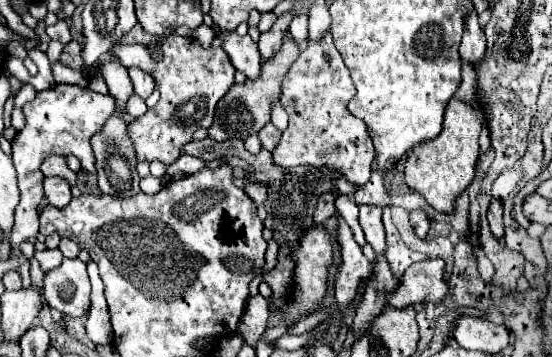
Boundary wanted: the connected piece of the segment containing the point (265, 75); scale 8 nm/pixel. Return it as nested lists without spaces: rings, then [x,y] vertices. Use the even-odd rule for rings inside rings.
[[[286,34],[286,40],[282,44],[282,48],[278,50],[278,54],[274,54],[272,58],[264,60],[262,64],[262,74],[258,80],[254,82],[244,82],[244,84],[234,84],[228,94],[218,102],[216,114],[214,114],[214,122],[208,128],[208,136],[214,140],[232,140],[232,138],[248,138],[252,134],[258,134],[268,122],[270,122],[270,110],[272,104],[280,98],[280,84],[282,78],[286,76],[286,72],[290,70],[290,66],[294,64],[294,60],[298,58],[300,46],[294,44],[294,40],[290,40],[290,34]]]

